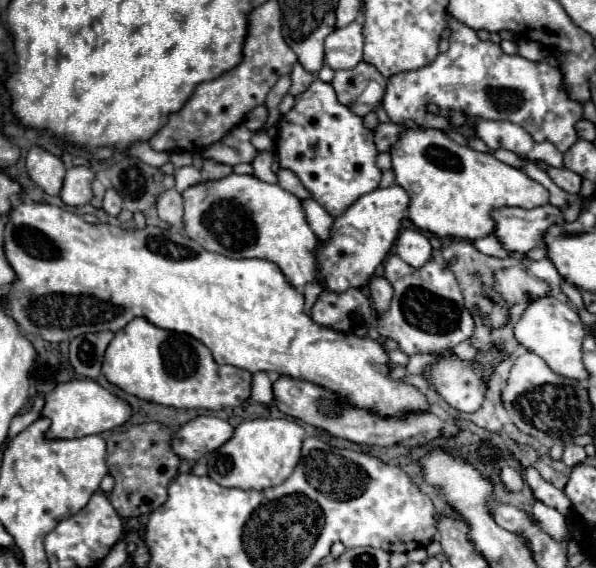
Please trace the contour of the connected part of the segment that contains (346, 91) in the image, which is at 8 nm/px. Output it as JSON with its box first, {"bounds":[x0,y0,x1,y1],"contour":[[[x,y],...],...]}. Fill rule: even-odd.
{"bounds":[331,61,387,115],"contour":[[[361,61],[355,69],[349,69],[349,71],[335,71],[335,77],[331,81],[335,93],[337,93],[337,99],[347,105],[353,113],[357,115],[367,115],[369,111],[373,111],[377,105],[365,105],[365,103],[359,103],[359,95],[365,91],[367,83],[369,81],[377,81],[379,85],[385,85],[387,79],[377,71],[377,67],[373,67],[371,63],[365,63]]]}

